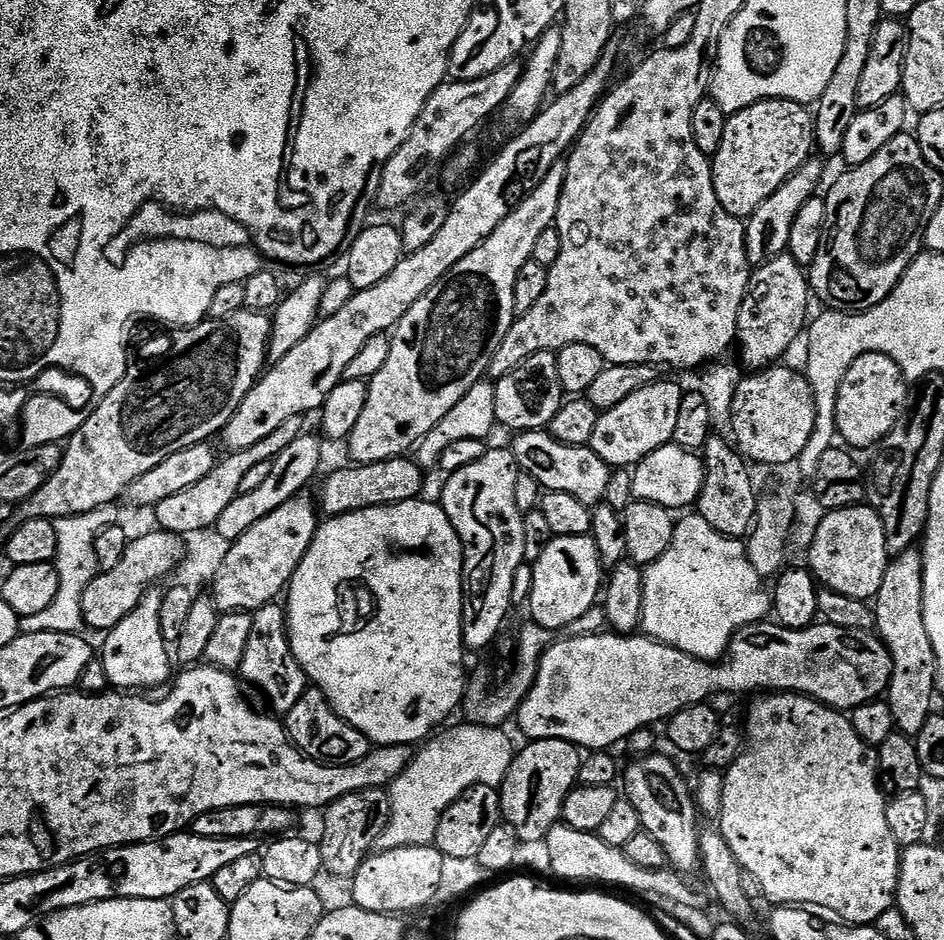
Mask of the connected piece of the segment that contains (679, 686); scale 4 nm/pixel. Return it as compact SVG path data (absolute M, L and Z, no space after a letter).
M761 622L759 624L748 624L744 628L736 629L736 635L728 643L728 651L724 653L719 662L709 662L699 660L690 654L686 654L677 648L671 648L665 644L659 644L657 640L649 640L643 634L597 634L594 636L574 636L569 635L568 640L557 639L548 645L540 657L540 663L536 665L536 681L528 691L528 696L520 704L520 710L516 713L515 723L520 723L522 731L528 735L529 741L533 740L568 740L581 750L608 750L611 744L616 744L619 740L627 741L632 733L639 728L648 728L659 722L667 721L668 717L673 716L678 710L689 708L691 704L703 704L709 698L716 696L719 692L756 692L761 690L771 690L772 692L799 692L801 696L810 696L813 700L819 700L821 704L826 704L830 708L837 710L851 710L862 706L871 700L879 700L888 691L888 683L892 677L892 656L888 653L888 647L880 639L879 635L873 634L868 630L857 630L854 628L839 628L827 622L817 622L811 628L781 628L775 622Z

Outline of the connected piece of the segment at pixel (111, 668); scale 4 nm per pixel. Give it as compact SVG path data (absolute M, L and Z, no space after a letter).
M156 586L149 588L136 609L126 614L118 626L109 628L103 637L104 649L101 652L99 649L98 658L106 666L106 678L113 689L148 690L144 688L167 685L173 675L172 664L168 661L170 644L164 639L158 622L158 610L164 597L164 592L158 589Z

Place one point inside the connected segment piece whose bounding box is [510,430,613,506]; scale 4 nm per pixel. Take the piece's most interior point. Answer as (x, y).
(558, 468)

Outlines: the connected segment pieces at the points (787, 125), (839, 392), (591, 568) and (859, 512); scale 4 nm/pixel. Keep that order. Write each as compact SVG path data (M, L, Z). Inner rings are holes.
M758 100L756 103L750 105L749 108L743 108L740 112L731 113L726 122L726 134L722 134L722 146L718 146L716 155L711 157L712 181L714 182L714 190L718 194L718 202L731 214L731 216L739 216L741 218L751 216L754 210L758 210L758 206L762 206L762 202L766 202L766 198L770 198L770 194L774 194L774 190L778 190L778 186L782 186L782 182L786 182L786 178L793 176L794 173L806 163L813 153L813 150L814 116L803 104L796 104L793 100Z
M871 352L862 354L862 358L853 360L843 369L839 377L840 385L834 388L834 428L840 431L840 436L849 449L868 448L879 445L884 437L892 431L901 416L910 408L910 392L908 396L909 381L904 379L904 372L886 354Z
M591 535L557 536L539 549L540 557L532 564L532 589L527 611L532 611L531 623L539 628L571 629L573 622L590 610L602 592L602 565Z
M861 502L833 512L825 511L823 515L808 548L807 567L813 577L832 592L846 598L871 601L878 594L890 559L879 514Z

